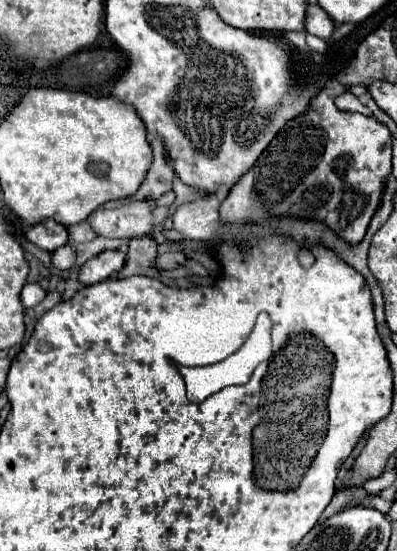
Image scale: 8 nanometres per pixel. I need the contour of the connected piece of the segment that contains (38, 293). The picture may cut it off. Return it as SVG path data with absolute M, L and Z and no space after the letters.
M26 283L20 297L22 297L24 307L34 307L44 299L44 295L46 295L46 291L42 289L40 283Z

